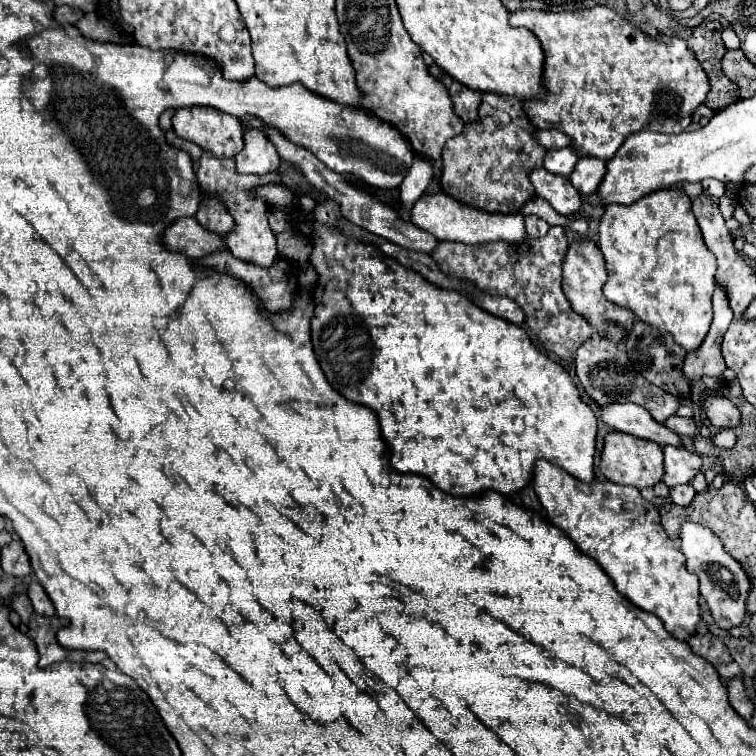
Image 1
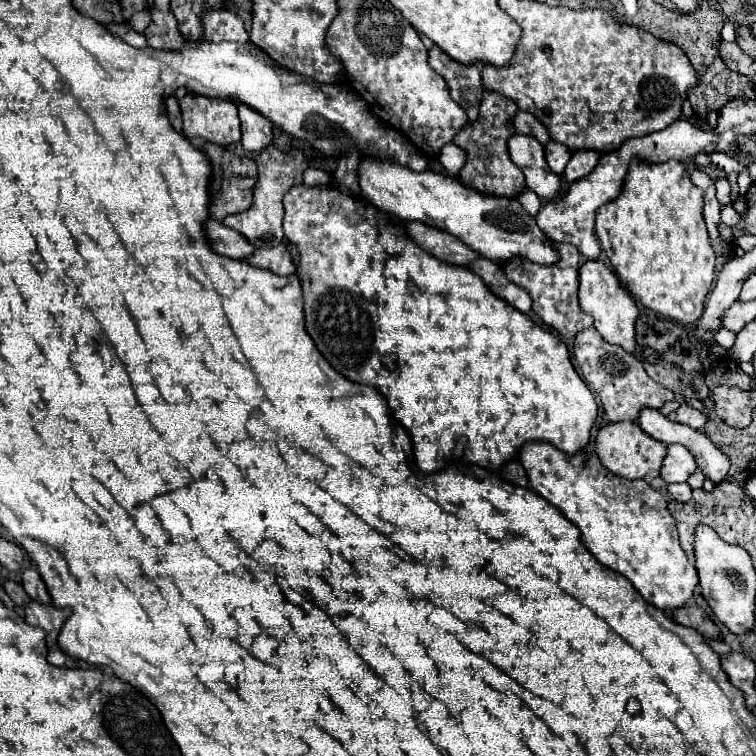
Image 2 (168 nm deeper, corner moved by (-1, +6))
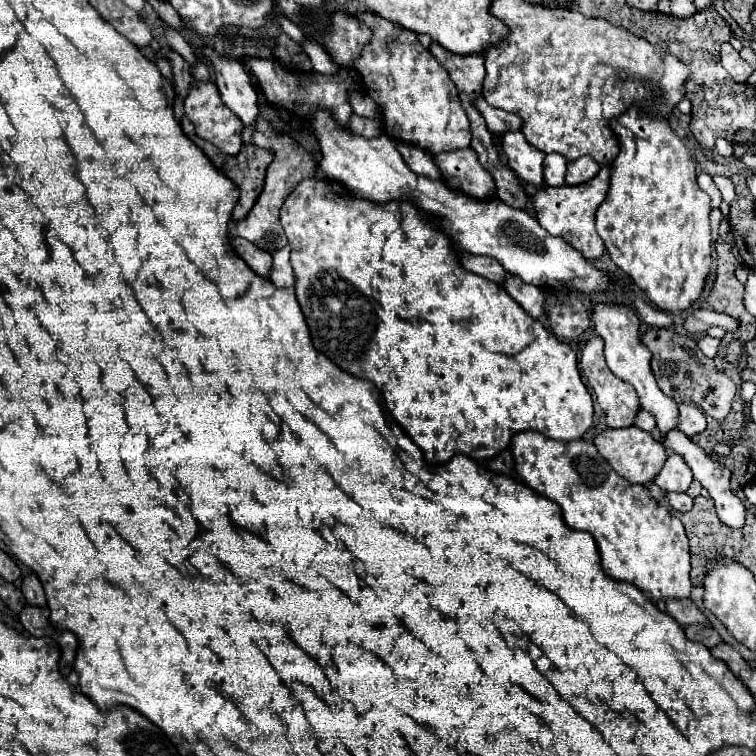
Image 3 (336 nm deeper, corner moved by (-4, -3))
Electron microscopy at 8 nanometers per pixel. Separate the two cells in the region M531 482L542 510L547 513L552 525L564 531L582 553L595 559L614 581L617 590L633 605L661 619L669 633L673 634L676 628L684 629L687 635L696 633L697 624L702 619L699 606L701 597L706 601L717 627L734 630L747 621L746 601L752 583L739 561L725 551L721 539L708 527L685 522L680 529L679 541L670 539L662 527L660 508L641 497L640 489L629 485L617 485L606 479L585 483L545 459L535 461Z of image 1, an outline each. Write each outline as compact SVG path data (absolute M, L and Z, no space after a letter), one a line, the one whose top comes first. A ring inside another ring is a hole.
M545 459L535 461L531 482L542 510L547 513L552 525L564 531L582 553L595 559L614 581L617 590L633 605L661 619L665 629L671 634L676 628L684 629L687 635L696 633L697 624L702 619L699 606L699 578L687 569L686 558L680 550L678 541L670 539L662 527L660 508L641 497L640 489L629 485L617 485L606 479L585 483Z
M685 522L680 530L678 543L685 555L686 567L699 578L700 596L706 601L715 624L724 630L738 629L748 619L746 601L752 588L749 576L739 561L725 551L721 539L711 529L698 523Z

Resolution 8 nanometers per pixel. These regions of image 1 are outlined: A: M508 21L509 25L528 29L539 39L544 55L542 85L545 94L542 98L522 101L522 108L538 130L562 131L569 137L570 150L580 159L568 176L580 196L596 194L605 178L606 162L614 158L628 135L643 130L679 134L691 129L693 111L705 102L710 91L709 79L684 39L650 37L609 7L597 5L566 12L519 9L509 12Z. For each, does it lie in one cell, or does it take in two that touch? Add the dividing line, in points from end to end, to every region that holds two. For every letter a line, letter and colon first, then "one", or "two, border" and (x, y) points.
A: two, border (580, 157), (591, 155), (601, 158), (605, 162)

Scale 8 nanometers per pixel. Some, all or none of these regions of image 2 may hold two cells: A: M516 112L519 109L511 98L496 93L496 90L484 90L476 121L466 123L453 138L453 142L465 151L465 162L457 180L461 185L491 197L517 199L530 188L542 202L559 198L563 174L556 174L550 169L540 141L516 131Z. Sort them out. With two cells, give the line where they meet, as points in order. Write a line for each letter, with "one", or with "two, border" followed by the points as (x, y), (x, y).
A: two, border (516, 131), (508, 140), (507, 150), (510, 153), (511, 160), (523, 174), (527, 187)

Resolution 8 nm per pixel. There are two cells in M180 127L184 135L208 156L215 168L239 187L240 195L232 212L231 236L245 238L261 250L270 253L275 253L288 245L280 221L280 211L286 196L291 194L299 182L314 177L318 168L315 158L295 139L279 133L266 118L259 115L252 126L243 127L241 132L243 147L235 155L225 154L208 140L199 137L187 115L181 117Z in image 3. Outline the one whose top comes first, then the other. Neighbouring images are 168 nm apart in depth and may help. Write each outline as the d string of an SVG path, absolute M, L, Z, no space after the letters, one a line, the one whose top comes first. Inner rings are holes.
M187 115L181 117L180 127L182 127L184 135L188 136L190 140L208 156L209 160L211 160L211 163L215 165L215 168L221 171L221 173L227 176L227 178L229 178L232 182L234 182L236 187L239 187L240 195L237 204L235 204L235 207L233 207L232 222L241 220L251 211L251 207L255 205L257 197L263 191L266 170L267 167L269 167L269 164L271 164L273 157L275 157L274 151L272 151L272 149L262 148L257 145L243 143L243 147L241 150L239 150L238 154L225 154L214 144L210 144L208 140L204 140L204 138L199 137L194 130L193 123L189 121Z
M257 115L256 122L252 123L252 126L243 127L241 136L244 143L272 149L275 157L267 167L263 191L257 197L255 205L251 207L251 211L241 220L231 224L231 236L245 238L245 240L252 242L261 250L275 253L280 248L288 245L287 237L280 221L280 211L285 203L286 196L291 194L291 191L298 186L301 180L314 177L318 166L315 164L315 158L295 139L291 139L290 136L284 133L279 133L266 118L259 115Z

